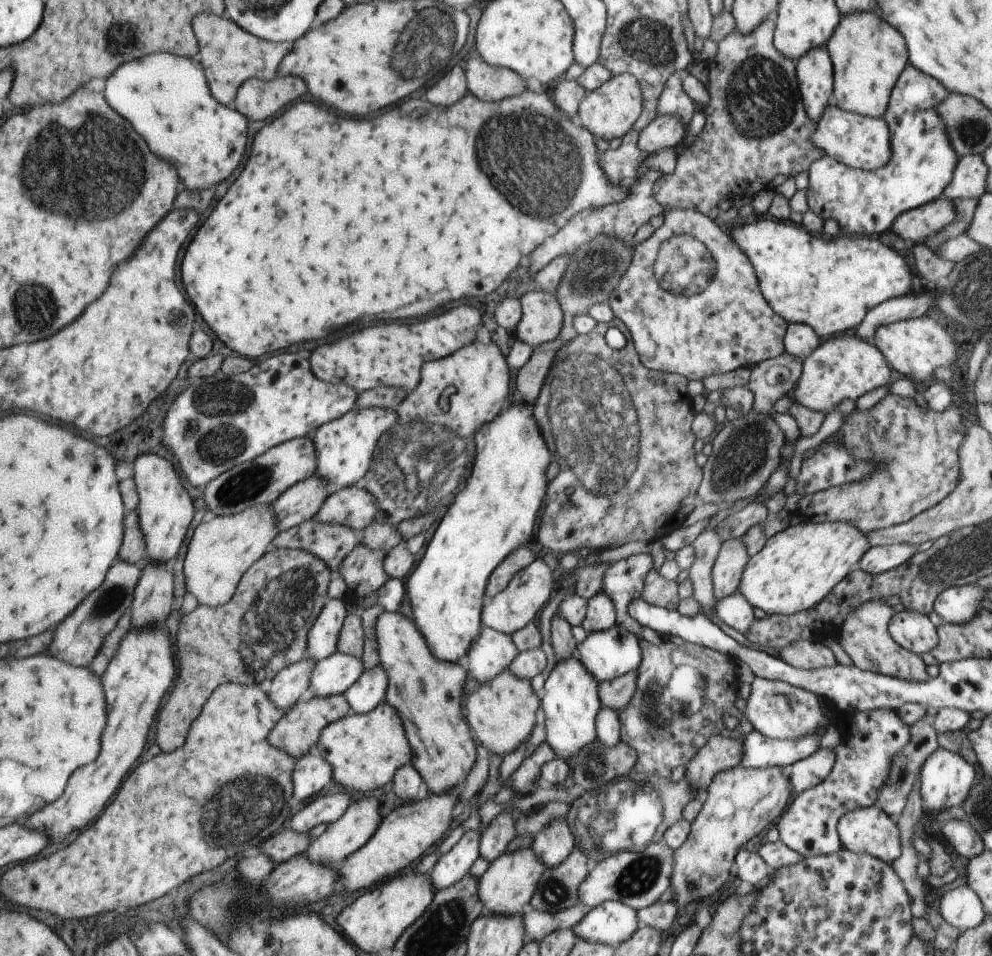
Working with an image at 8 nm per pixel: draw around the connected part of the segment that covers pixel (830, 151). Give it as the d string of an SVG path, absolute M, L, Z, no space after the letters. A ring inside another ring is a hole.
M834 102L819 120L818 130L812 136L812 140L824 149L830 158L843 162L851 169L876 170L886 166L892 159L893 138L890 126L884 118L848 112L838 108Z

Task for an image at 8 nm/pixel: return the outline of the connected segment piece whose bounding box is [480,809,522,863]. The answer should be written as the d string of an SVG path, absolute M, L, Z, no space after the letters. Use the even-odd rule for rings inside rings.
M510 809L501 812L488 827L483 829L480 840L480 856L488 862L494 862L508 844L516 838L516 824L514 818L522 811Z

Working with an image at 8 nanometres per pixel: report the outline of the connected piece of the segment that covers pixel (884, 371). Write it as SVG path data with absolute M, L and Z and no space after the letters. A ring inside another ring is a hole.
M852 332L823 339L819 348L803 362L801 377L793 390L795 402L816 412L832 412L842 400L858 400L862 394L882 388L892 372L883 352Z

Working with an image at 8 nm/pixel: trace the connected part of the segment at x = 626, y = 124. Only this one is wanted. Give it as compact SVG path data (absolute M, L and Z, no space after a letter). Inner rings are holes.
M632 73L614 75L600 88L587 92L579 106L580 124L594 136L604 140L622 138L630 131L642 112L642 94L638 78Z

